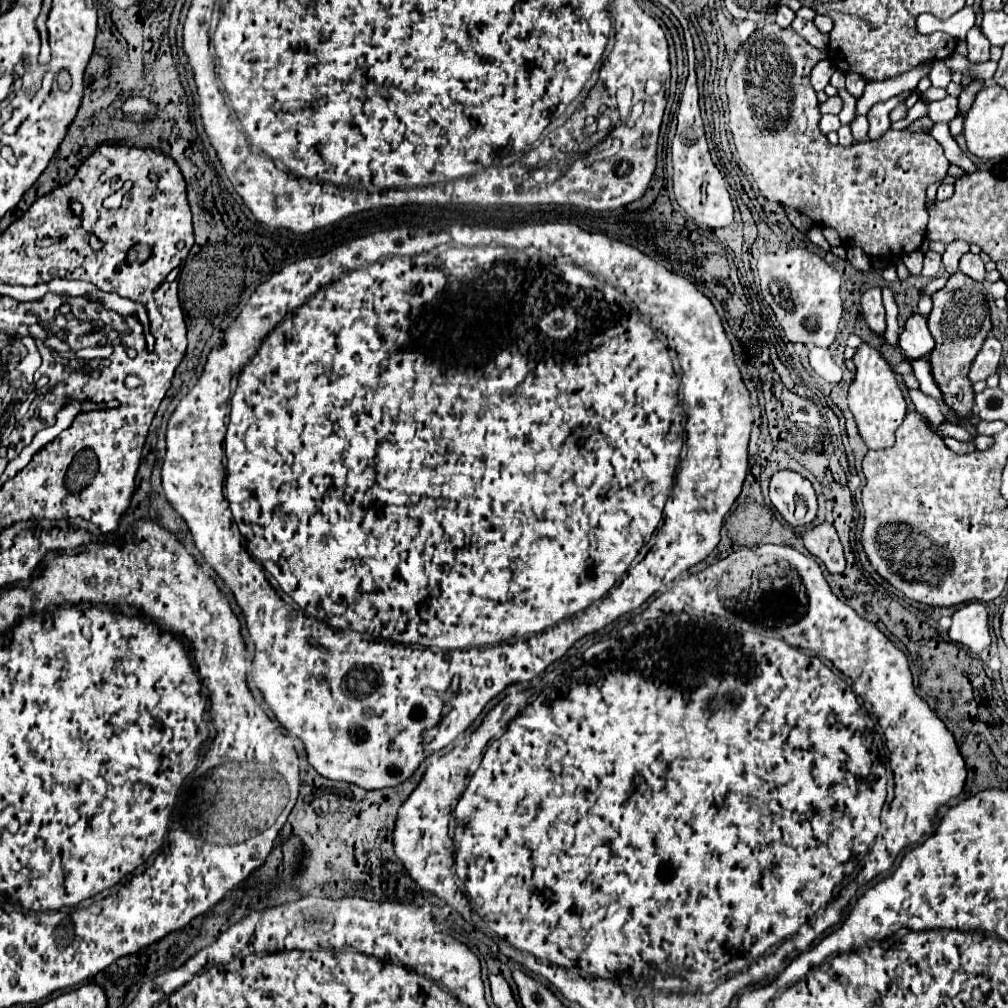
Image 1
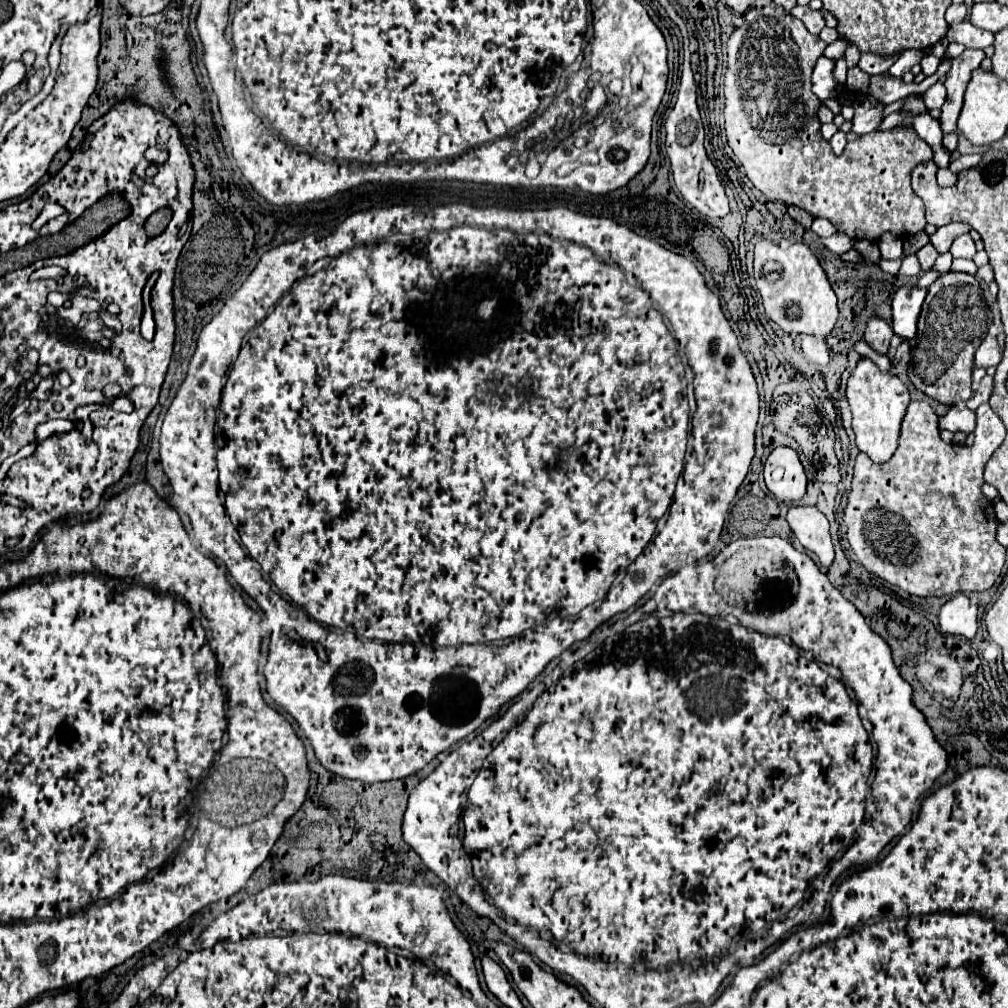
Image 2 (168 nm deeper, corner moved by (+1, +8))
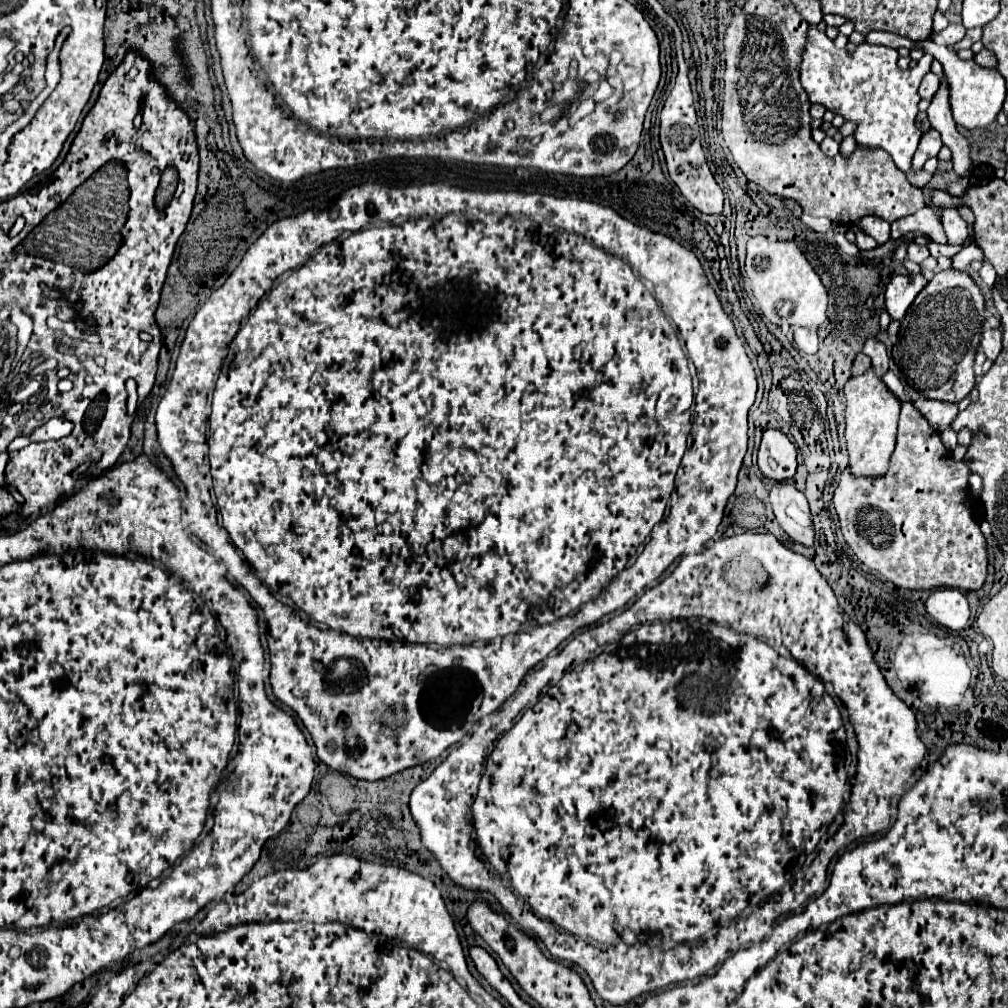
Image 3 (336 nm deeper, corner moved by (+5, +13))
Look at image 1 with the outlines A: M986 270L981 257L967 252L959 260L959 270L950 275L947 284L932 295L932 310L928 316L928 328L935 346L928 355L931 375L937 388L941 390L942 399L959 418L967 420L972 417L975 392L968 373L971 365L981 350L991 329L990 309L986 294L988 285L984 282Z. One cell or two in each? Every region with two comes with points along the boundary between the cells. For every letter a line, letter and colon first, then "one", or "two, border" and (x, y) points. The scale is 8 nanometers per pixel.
A: two, border (958, 270), (971, 277), (984, 283)

